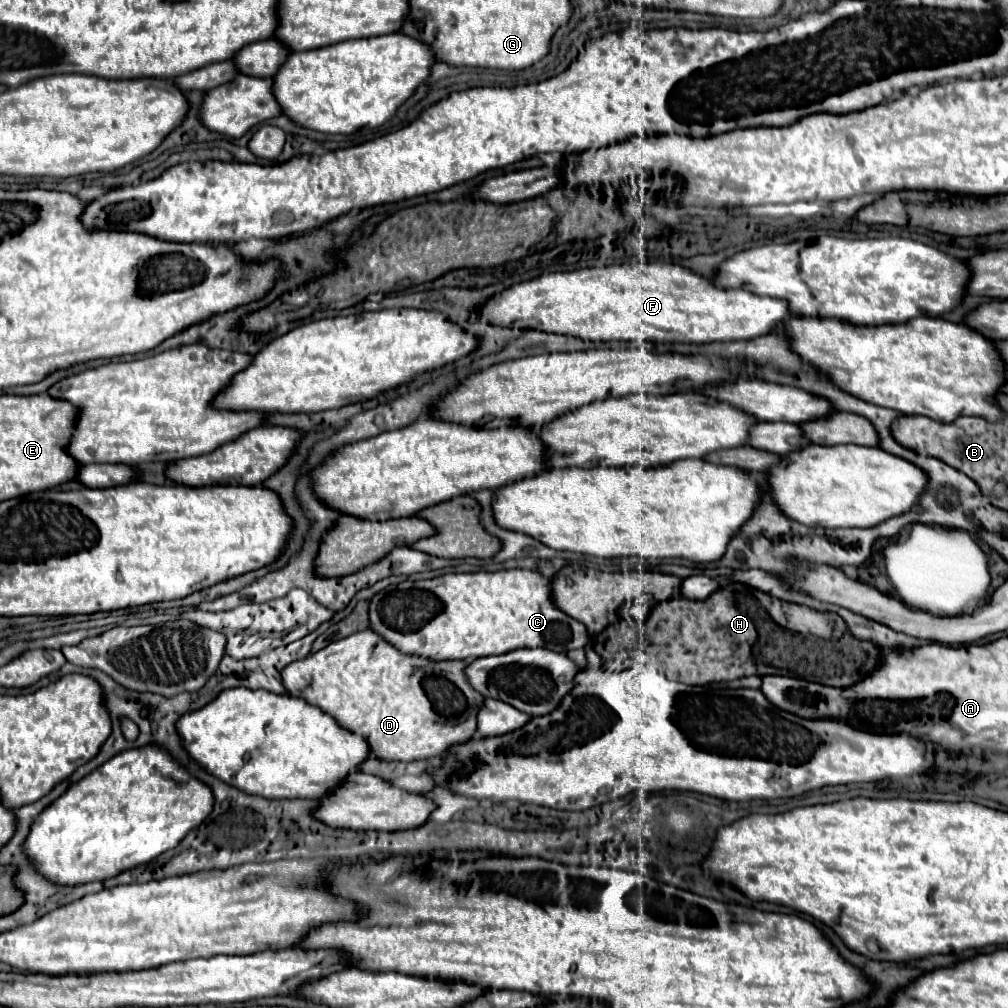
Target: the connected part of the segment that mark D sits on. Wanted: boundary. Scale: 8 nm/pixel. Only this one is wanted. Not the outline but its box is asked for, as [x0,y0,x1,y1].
[282,630,482,762]

